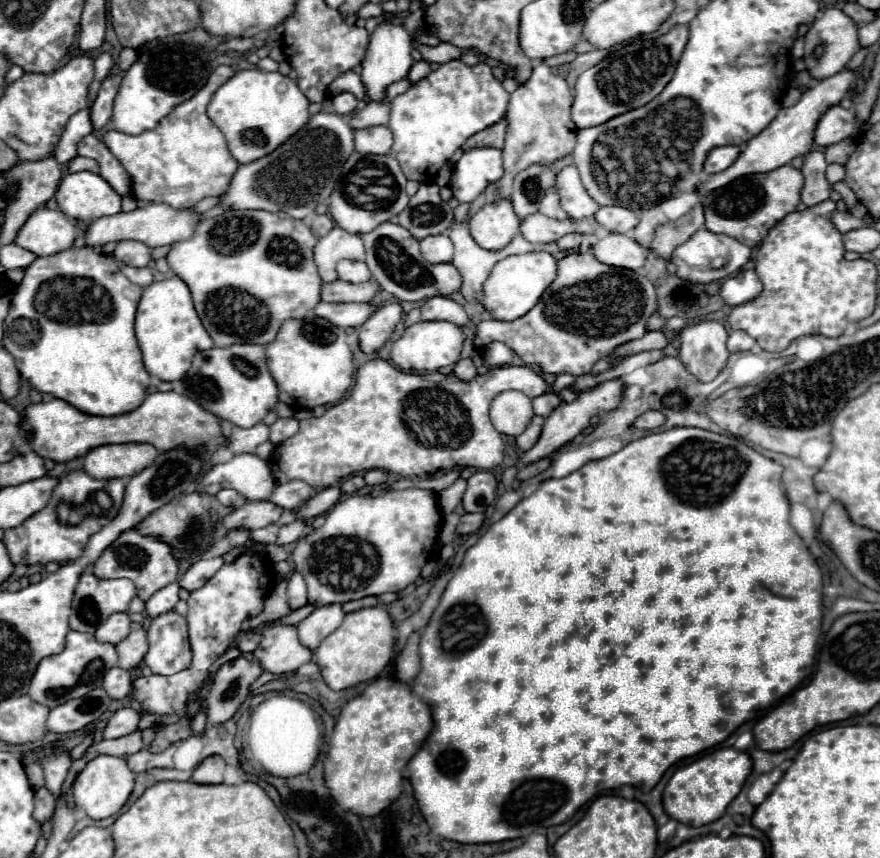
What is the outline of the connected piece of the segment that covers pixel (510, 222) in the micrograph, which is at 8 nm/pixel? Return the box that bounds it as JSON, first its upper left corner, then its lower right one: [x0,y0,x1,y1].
[469,200,519,250]

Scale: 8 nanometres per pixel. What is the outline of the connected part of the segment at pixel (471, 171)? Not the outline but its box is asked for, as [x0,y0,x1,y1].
[449,148,503,202]

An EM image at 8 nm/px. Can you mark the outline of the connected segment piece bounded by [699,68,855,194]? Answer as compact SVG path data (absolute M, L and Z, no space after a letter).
M845 68L845 70L837 72L835 76L829 76L829 78L823 78L819 82L815 82L811 88L807 88L801 94L801 98L799 98L799 102L795 106L781 108L779 114L773 118L773 122L763 132L759 132L755 138L751 138L743 146L739 158L727 170L709 176L709 180L705 184L701 184L699 190L703 194L707 194L707 192L711 192L715 188L727 186L735 178L741 178L741 176L747 176L747 174L771 172L771 170L775 170L775 168L779 168L783 164L789 164L793 158L807 154L811 150L811 146L813 146L813 132L815 132L815 126L817 126L819 118L827 112L827 108L837 106L843 100L843 96L849 92L849 88L853 84L853 78L855 78L853 70Z

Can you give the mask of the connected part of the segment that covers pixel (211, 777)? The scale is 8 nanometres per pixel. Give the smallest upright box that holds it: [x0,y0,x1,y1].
[191,756,225,784]

